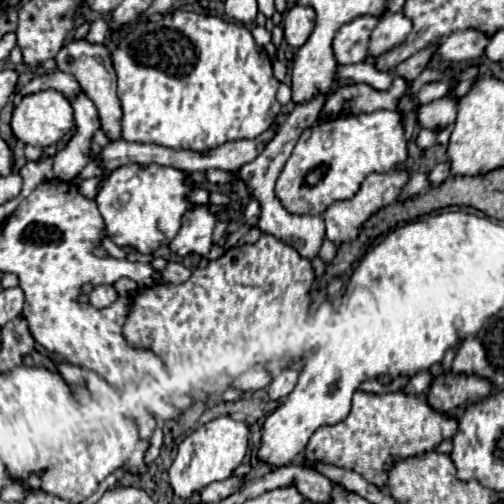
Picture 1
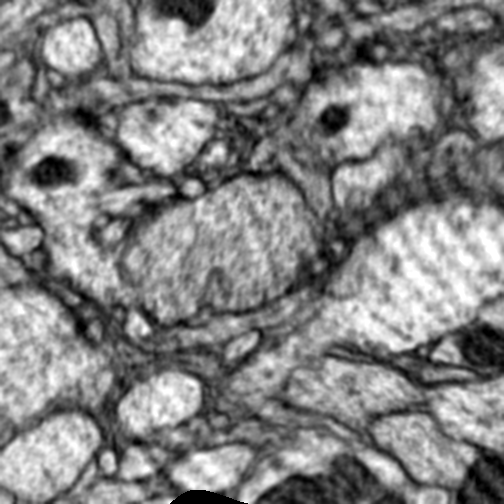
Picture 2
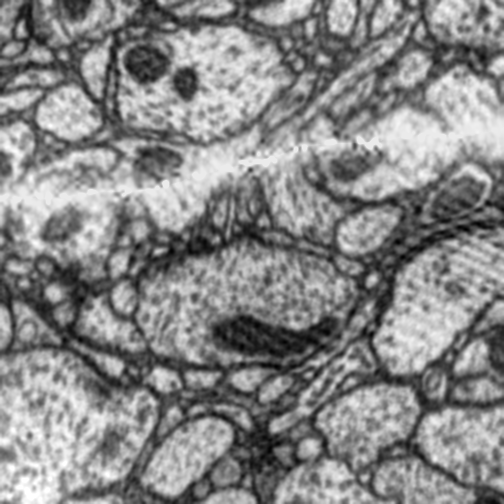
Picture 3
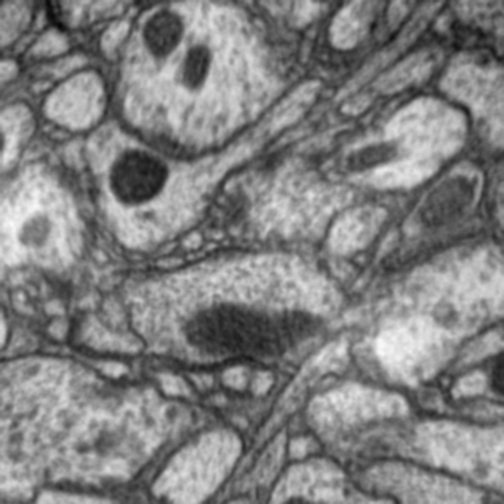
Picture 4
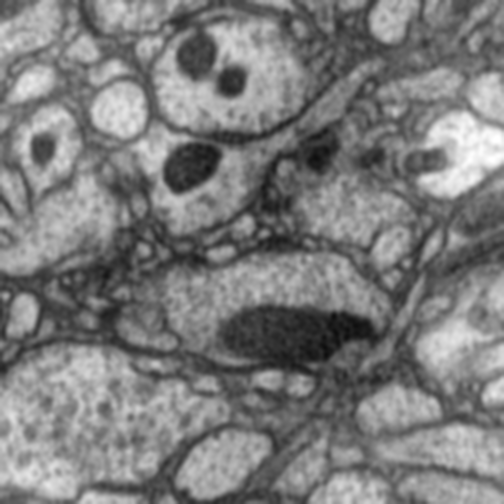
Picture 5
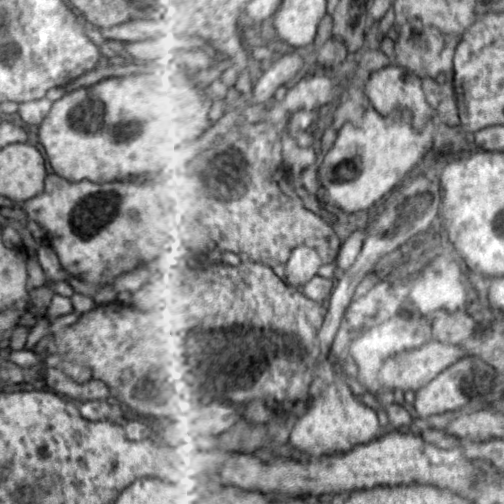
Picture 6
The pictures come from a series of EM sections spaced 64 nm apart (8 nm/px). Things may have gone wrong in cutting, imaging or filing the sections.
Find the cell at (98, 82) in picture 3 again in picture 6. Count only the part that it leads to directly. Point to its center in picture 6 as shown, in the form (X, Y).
(34, 112)

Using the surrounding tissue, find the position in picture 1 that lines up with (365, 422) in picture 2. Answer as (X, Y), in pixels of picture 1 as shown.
(381, 471)

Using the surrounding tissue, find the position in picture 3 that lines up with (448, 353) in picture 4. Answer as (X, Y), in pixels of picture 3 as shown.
(455, 325)

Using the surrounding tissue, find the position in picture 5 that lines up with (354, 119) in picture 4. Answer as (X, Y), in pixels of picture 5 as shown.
(395, 121)

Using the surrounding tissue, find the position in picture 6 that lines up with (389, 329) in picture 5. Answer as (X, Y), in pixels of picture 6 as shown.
(317, 339)

